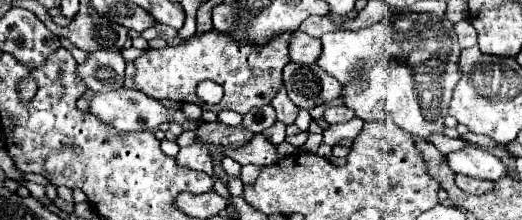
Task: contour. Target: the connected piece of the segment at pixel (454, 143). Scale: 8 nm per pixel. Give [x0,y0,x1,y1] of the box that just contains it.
[428,134,464,154]

